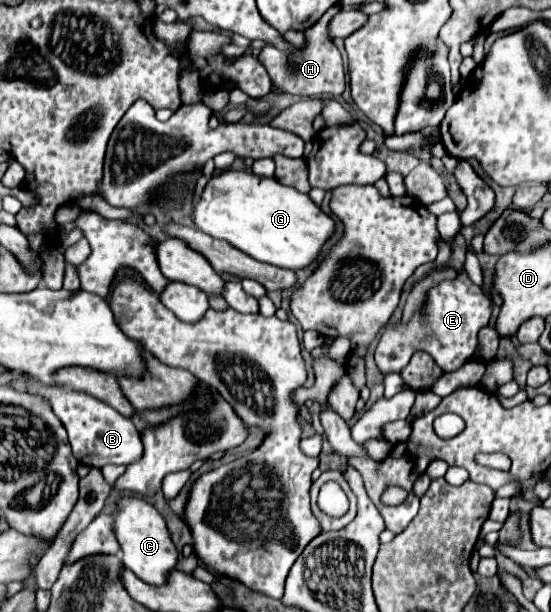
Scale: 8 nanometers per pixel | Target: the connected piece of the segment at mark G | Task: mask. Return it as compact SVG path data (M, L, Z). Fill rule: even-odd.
M222 170L204 186L190 214L194 226L204 234L226 240L244 254L280 268L300 270L316 262L334 224L308 194L280 184L276 178L256 176L250 170Z

